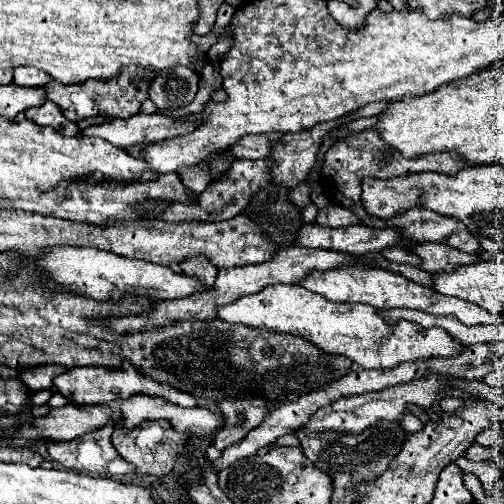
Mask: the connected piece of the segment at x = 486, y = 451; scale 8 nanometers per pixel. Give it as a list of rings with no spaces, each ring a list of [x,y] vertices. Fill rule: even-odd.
[[[475,443],[465,452],[464,456],[472,461],[485,461],[493,458],[499,454],[499,451],[495,447],[484,447]]]

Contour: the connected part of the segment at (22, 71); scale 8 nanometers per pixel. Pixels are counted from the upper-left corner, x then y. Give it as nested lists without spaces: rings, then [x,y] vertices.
[[[22,66],[22,68],[14,70],[12,84],[20,86],[20,88],[42,88],[48,80],[50,80],[50,76],[46,76],[46,72],[32,68],[32,66]]]

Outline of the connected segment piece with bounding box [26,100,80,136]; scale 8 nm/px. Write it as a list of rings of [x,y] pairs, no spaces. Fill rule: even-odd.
[[[44,100],[44,104],[38,108],[28,108],[26,118],[38,126],[50,126],[62,136],[78,136],[80,132],[80,128],[74,122],[66,120],[66,116],[62,116],[62,110],[50,100]]]

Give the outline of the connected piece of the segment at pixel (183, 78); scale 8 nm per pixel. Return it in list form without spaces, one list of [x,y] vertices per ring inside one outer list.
[[[178,66],[150,82],[150,100],[158,110],[178,110],[190,104],[198,92],[198,74],[190,68]]]

